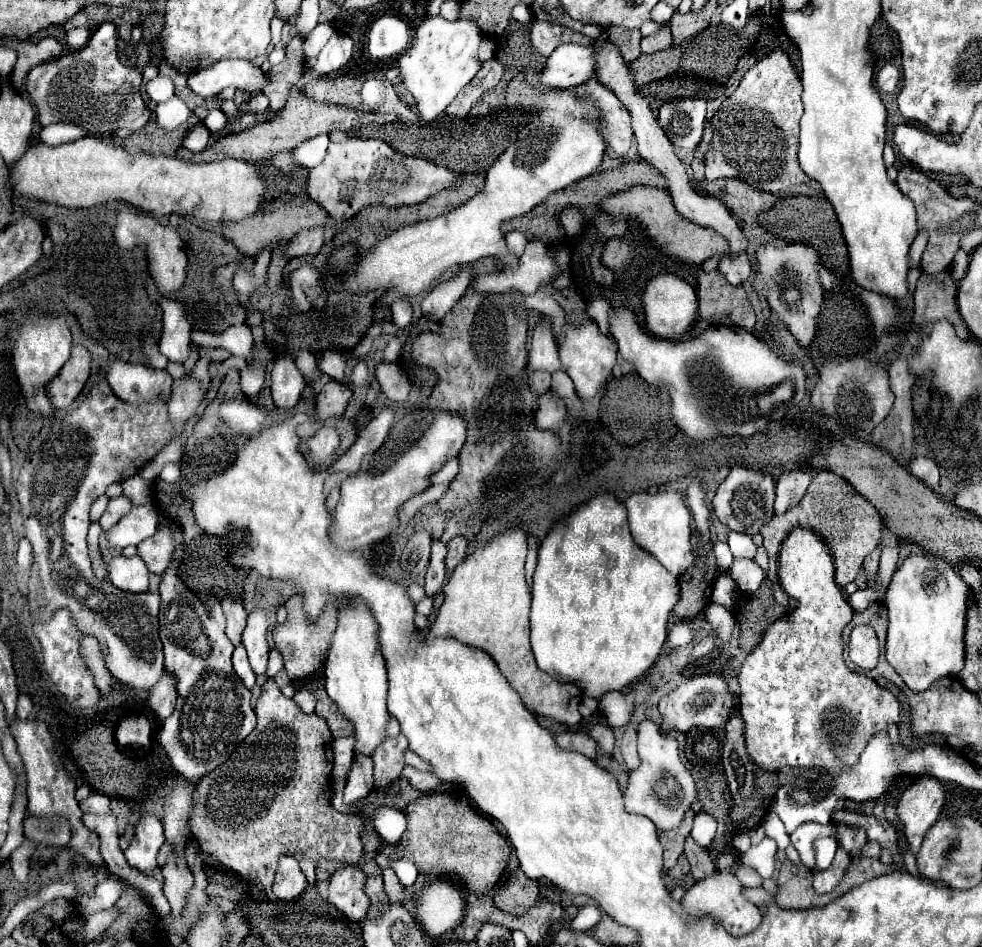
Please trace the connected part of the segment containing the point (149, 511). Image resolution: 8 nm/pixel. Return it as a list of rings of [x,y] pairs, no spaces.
[[[154,505],[132,507],[128,515],[124,515],[110,531],[106,531],[106,539],[110,549],[124,549],[128,545],[138,545],[140,541],[152,537],[158,529],[158,513]]]

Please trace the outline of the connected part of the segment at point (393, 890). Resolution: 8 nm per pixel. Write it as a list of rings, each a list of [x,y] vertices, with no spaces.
[[[382,869],[385,892],[390,895],[390,900],[401,905],[405,898],[402,885],[393,869]]]

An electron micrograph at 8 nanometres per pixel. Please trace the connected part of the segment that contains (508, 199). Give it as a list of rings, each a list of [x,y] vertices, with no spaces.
[[[546,91],[530,117],[530,123],[488,169],[482,193],[446,215],[406,225],[380,239],[378,245],[360,259],[354,271],[344,277],[344,291],[350,295],[366,295],[384,289],[408,299],[428,291],[448,269],[474,263],[482,257],[500,255],[506,259],[508,267],[516,267],[518,259],[506,251],[500,223],[528,213],[550,193],[598,171],[608,147],[602,137],[600,115],[600,109],[596,109],[592,101],[582,101],[570,91]]]

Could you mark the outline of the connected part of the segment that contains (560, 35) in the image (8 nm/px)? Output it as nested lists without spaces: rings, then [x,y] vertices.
[[[534,21],[532,29],[530,29],[530,41],[532,41],[532,47],[544,57],[548,57],[562,43],[590,45],[590,39],[586,35],[570,31],[568,27],[552,25],[548,21]]]

